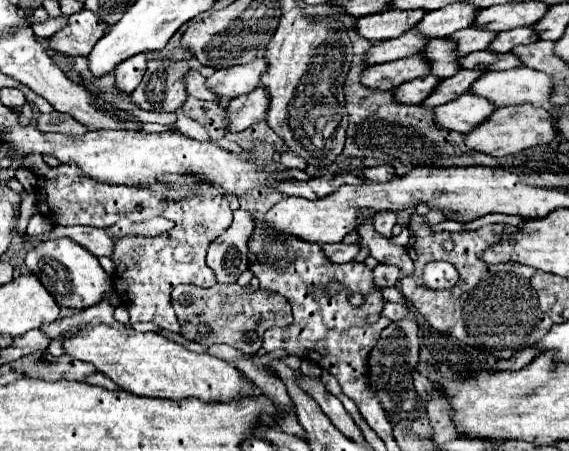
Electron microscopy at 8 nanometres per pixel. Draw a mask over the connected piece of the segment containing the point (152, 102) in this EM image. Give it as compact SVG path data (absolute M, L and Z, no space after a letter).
M152 59L138 85L132 101L148 111L174 111L184 99L184 75L188 75L188 59Z

